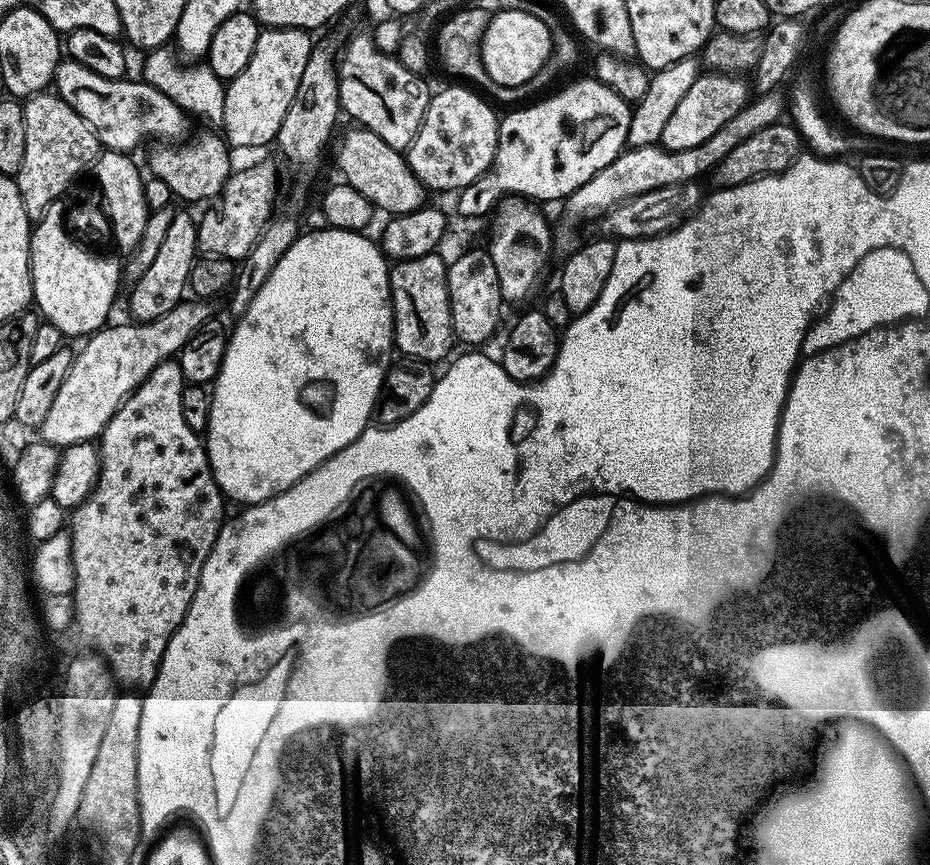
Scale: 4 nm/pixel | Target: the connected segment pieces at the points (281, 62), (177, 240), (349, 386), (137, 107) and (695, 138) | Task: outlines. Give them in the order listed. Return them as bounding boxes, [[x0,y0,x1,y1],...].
[[222,26,314,149],[128,211,198,322],[206,226,394,506],[54,58,188,154],[660,74,750,152]]

